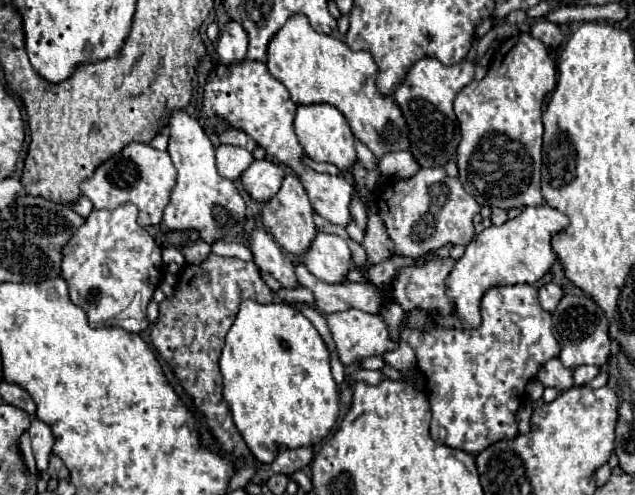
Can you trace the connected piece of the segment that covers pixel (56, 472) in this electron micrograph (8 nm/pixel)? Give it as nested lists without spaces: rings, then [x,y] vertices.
[[[53,454],[51,456],[51,460],[49,460],[49,468],[47,468],[47,474],[51,476],[51,478],[69,478],[69,470],[65,468],[65,464]]]

